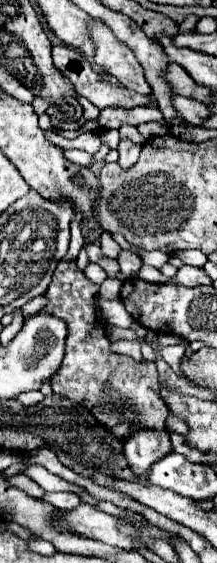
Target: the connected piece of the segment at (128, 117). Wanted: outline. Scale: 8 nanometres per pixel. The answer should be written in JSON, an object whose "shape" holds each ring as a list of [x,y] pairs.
{"shape":[[[106,108],[102,110],[102,114],[98,116],[98,126],[100,132],[104,130],[118,130],[122,124],[142,124],[148,122],[146,118],[150,118],[150,122],[158,122],[164,120],[158,108],[134,108],[134,110],[124,110],[124,108]]]}

